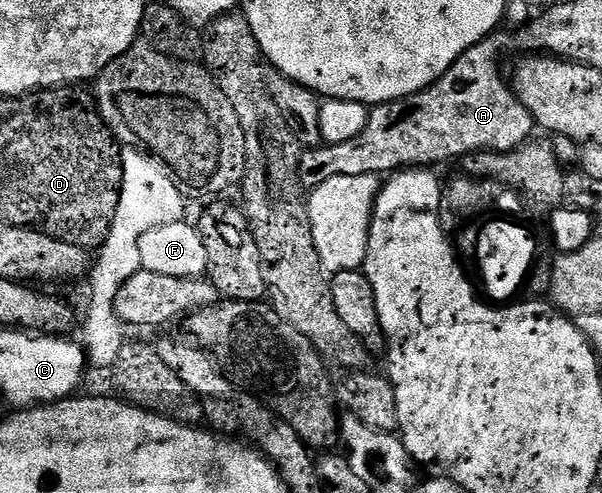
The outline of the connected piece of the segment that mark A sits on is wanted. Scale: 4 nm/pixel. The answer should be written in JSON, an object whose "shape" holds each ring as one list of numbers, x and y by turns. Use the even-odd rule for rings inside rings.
{"shape":[[496,32,482,38,473,48,469,48,462,56,455,61,449,69,439,77,435,83,429,88,425,88,421,92,417,92,413,96,405,96,401,100,393,100,392,102,382,102,379,106,374,107,368,113,367,124,365,128,353,136,353,140,345,140,345,144,320,144,314,148,307,148,299,155,299,178,302,180,304,187,308,191,316,190,321,184,325,184,325,180,333,180,333,176,369,176,370,174,378,174,380,176,390,175,392,172,400,170,409,170,412,168,439,168,442,162,451,162,461,160,466,154,478,154,480,152,510,152,523,145,532,137,533,132,536,133,535,118,529,112,529,108,525,104,521,104,521,100,515,95,512,83,503,79,503,70,499,67,499,53,506,48,511,42,511,38,502,32]]}

